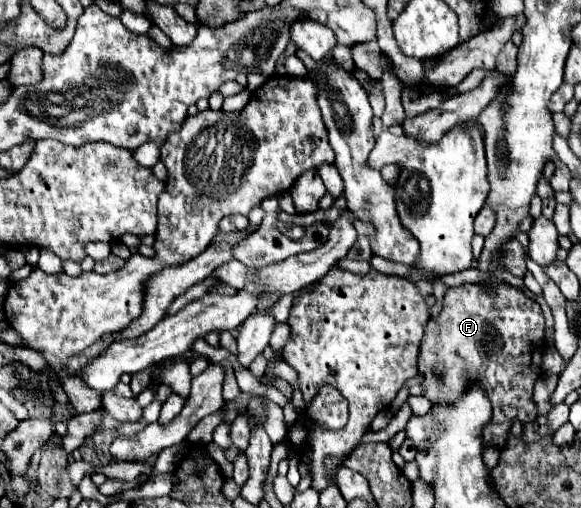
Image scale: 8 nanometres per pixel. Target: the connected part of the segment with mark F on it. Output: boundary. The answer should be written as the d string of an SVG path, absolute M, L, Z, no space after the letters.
M475 283L449 287L443 297L441 315L425 329L419 351L419 373L425 375L425 397L439 405L455 403L465 391L467 379L483 383L493 403L493 421L485 427L483 437L485 443L503 447L515 417L529 423L537 415L531 393L541 375L545 319L535 299L529 299L521 289L507 283L503 285L503 293L495 295L495 307L491 303L493 299L479 285L475 287Z

